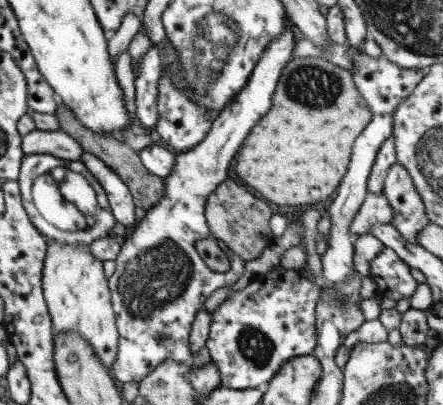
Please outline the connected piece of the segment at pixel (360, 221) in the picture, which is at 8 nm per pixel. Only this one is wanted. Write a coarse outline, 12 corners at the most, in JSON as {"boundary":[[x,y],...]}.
{"boundary":[[366,193],[350,226],[350,239],[386,225],[392,210],[382,193]]}

